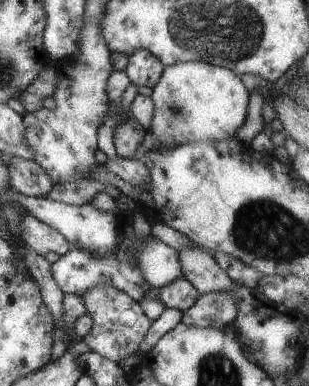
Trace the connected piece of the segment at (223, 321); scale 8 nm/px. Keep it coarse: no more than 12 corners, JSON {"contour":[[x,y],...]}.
{"contour":[[232,292],[200,296],[182,311],[186,326],[227,329]]}

